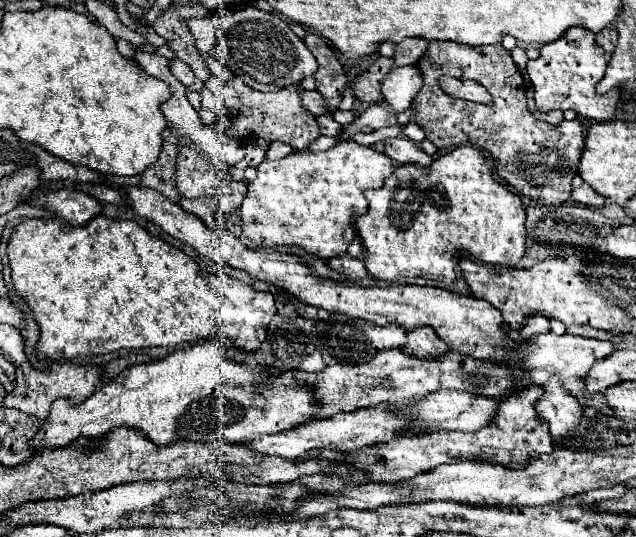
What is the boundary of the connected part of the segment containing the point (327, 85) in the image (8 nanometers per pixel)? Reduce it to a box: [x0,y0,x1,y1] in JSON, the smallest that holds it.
[304,32,348,108]

